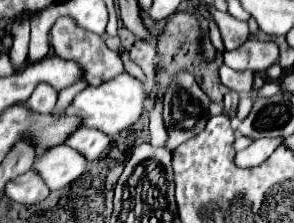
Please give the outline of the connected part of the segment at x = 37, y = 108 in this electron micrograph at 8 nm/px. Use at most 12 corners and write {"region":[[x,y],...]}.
{"region":[[37,84],[25,106],[39,114],[51,114],[57,90]]}

